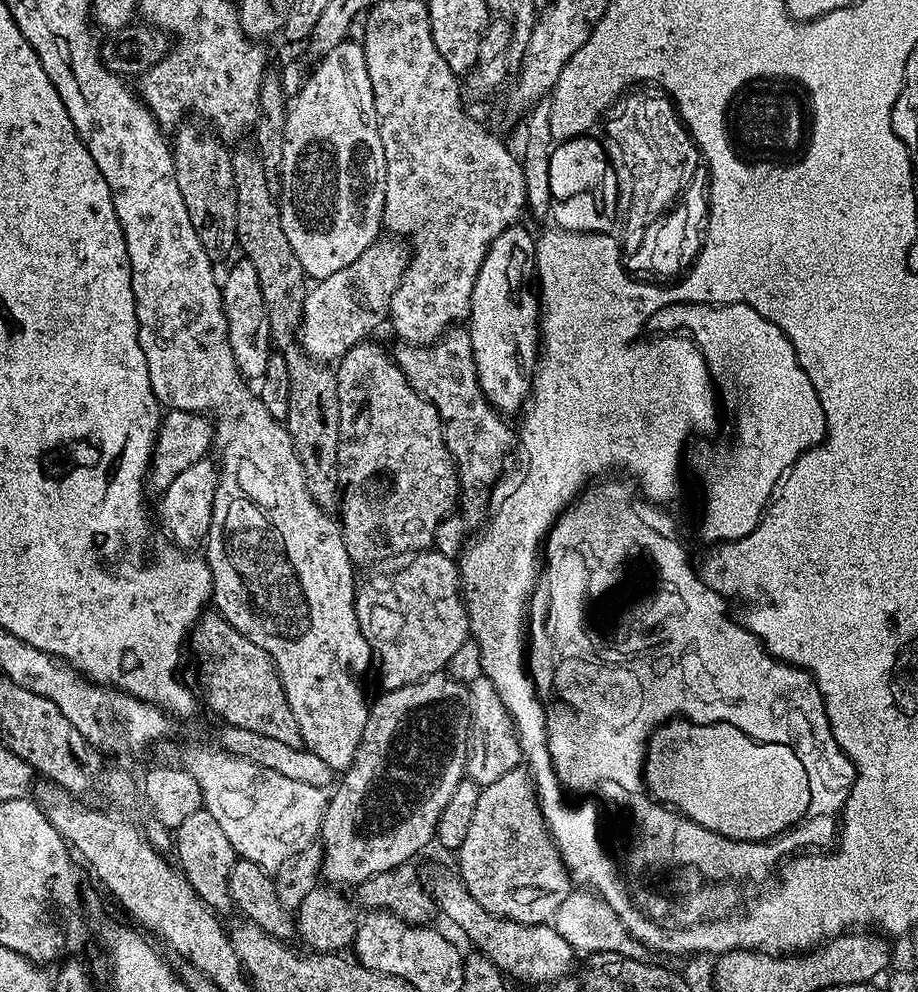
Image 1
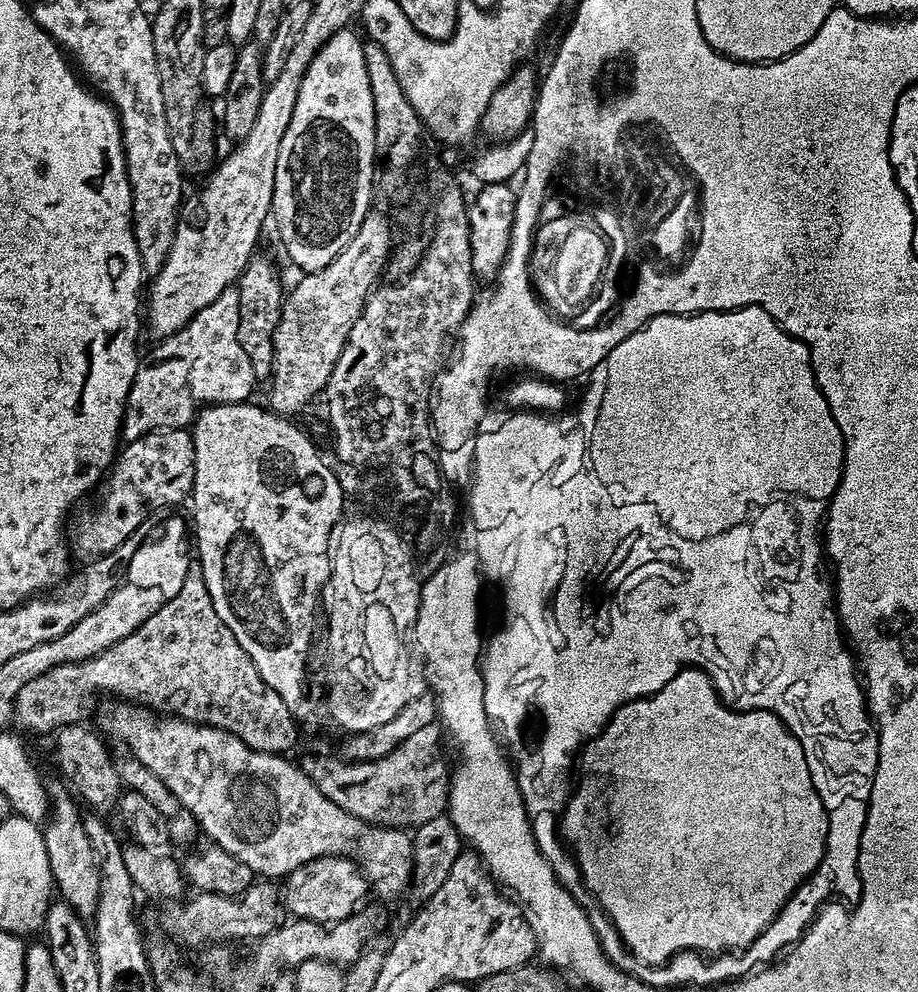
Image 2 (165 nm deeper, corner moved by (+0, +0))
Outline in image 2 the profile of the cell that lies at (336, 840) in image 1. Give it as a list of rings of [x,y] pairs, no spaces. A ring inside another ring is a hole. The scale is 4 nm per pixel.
[[[347,855],[320,856],[288,873],[282,884],[282,900],[293,917],[331,924],[356,912],[359,900],[369,888],[355,860]]]

